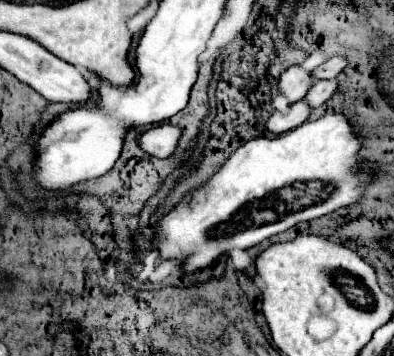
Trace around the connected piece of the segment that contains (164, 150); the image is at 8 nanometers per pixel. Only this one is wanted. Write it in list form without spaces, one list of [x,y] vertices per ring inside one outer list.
[[[162,124],[162,126],[156,126],[156,128],[142,134],[140,136],[140,146],[150,156],[168,158],[176,148],[178,138],[180,138],[180,130],[176,126]]]

